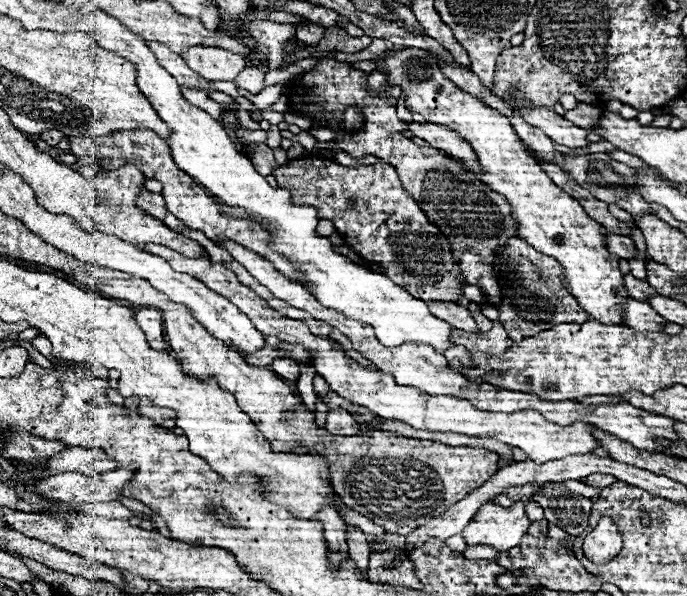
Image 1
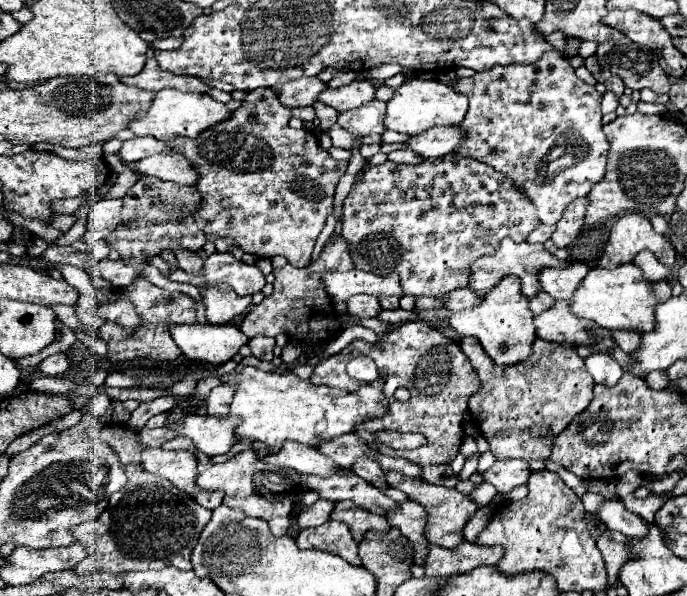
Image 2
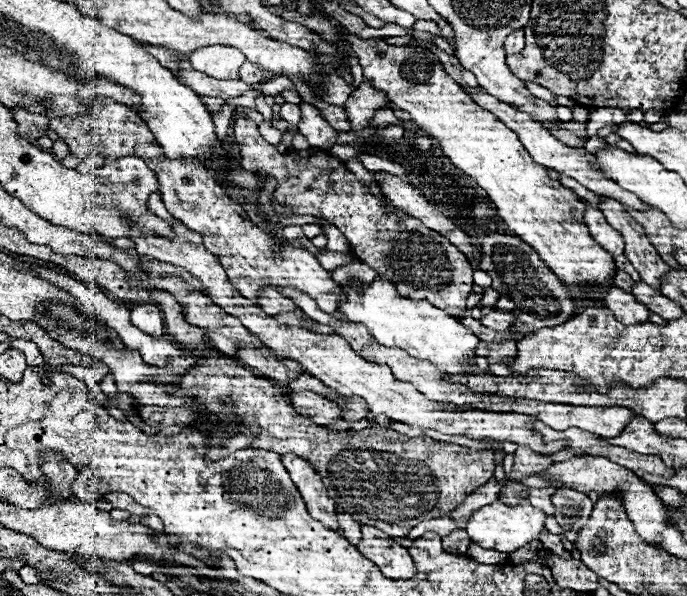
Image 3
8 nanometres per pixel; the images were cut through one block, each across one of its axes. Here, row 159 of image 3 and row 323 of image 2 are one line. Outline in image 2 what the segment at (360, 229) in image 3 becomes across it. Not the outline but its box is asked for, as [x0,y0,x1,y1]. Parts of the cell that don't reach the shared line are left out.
[240,234,352,346]

